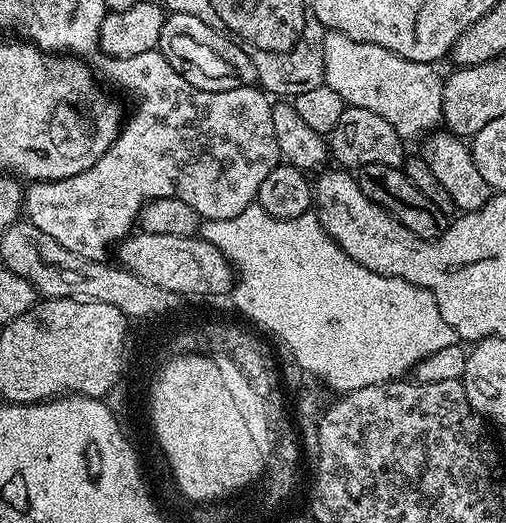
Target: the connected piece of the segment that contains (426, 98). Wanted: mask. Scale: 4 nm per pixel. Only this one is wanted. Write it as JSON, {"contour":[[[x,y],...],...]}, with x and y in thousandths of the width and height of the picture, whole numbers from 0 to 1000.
{"contour":[[[652,59],[638,73],[638,119],[640,161],[654,164],[682,201],[765,226],[794,268],[814,272],[830,252],[854,254],[874,235],[875,145],[858,124],[812,119],[773,96],[757,96],[757,88],[702,80],[686,65]]]}

